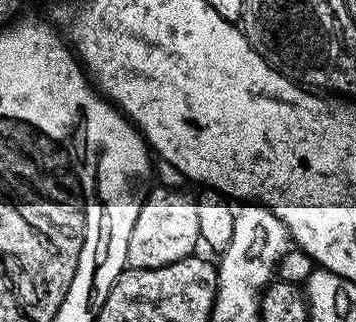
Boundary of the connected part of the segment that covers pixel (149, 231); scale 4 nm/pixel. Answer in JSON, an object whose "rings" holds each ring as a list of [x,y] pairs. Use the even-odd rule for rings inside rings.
{"rings":[[[157,186],[146,195],[145,205],[139,210],[139,218],[135,218],[135,226],[131,230],[131,239],[127,241],[126,265],[139,270],[155,270],[163,266],[171,266],[171,262],[179,262],[183,258],[194,255],[202,243],[199,234],[198,211],[196,199],[191,195],[184,196],[181,190],[169,186]]]}

